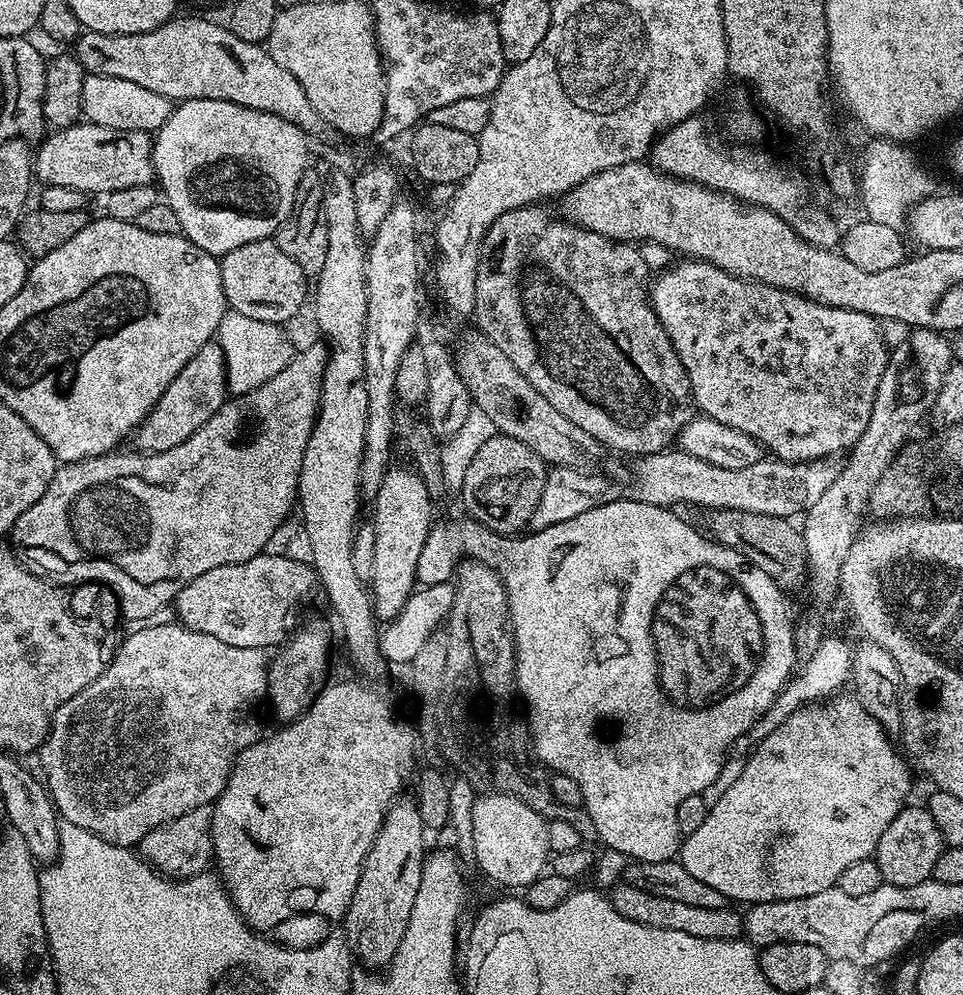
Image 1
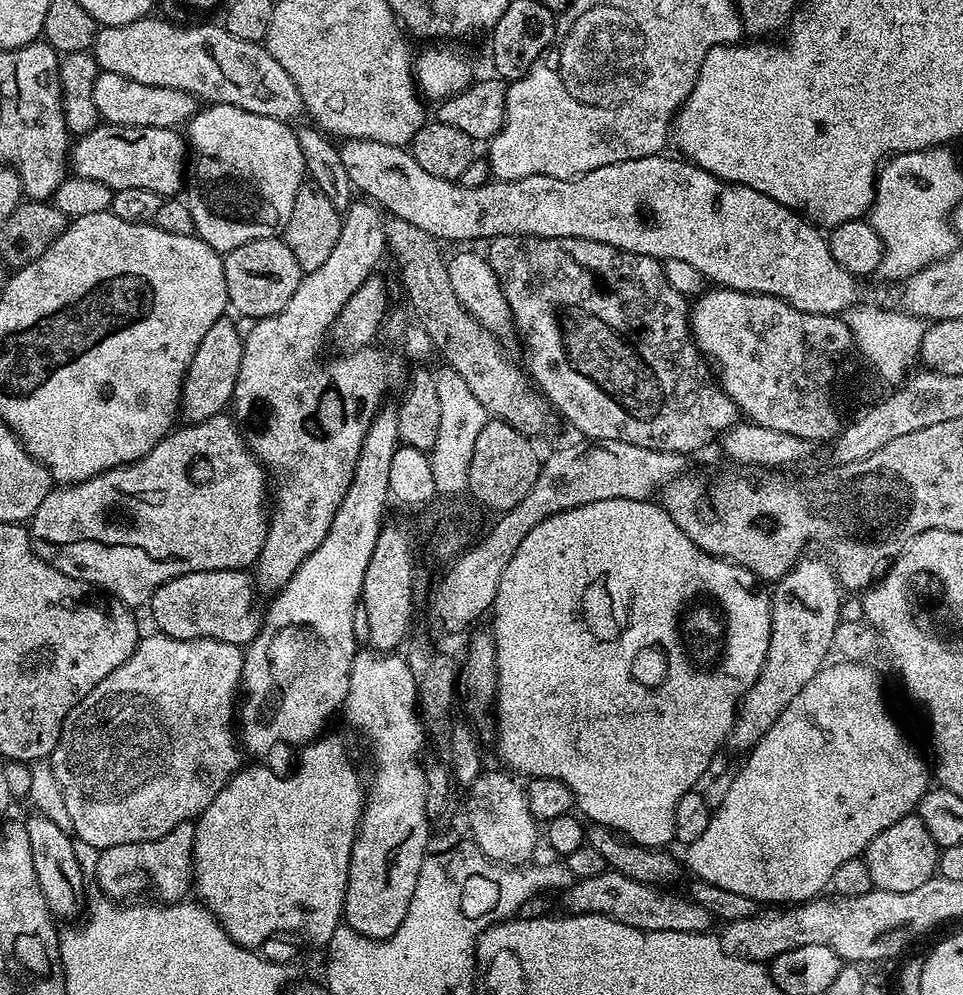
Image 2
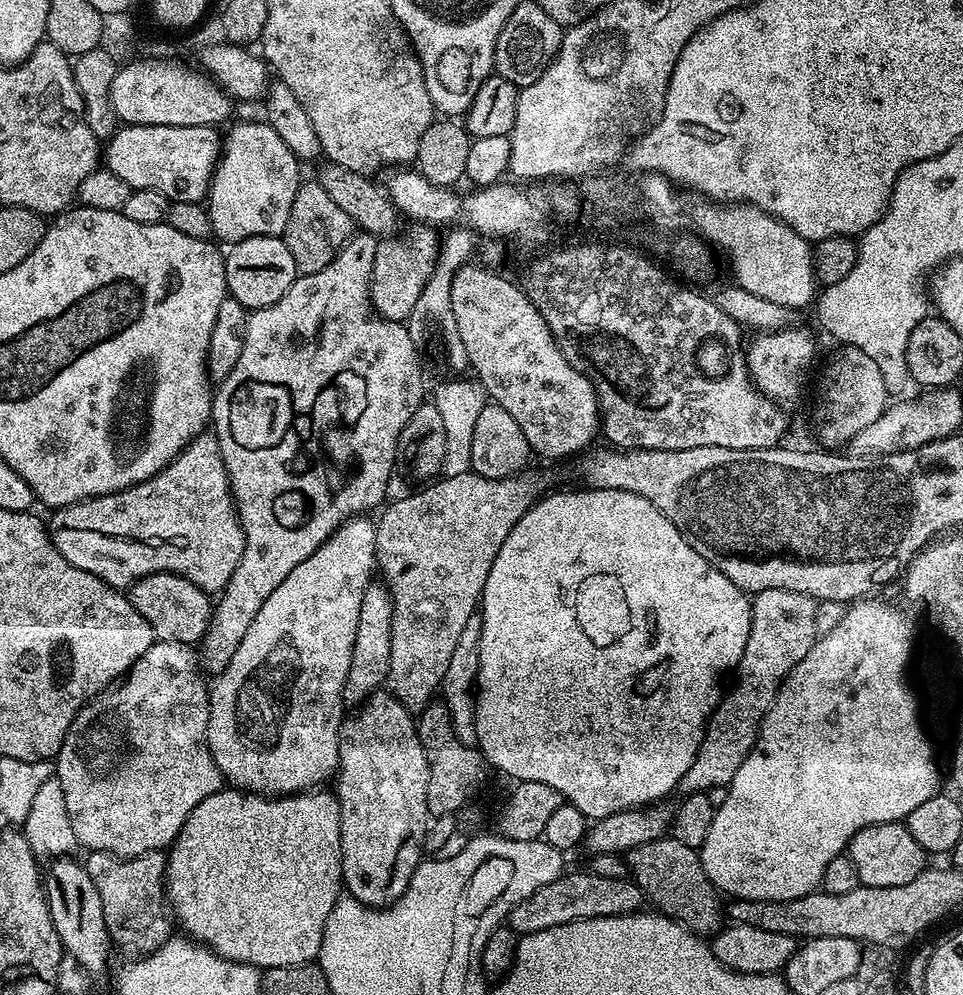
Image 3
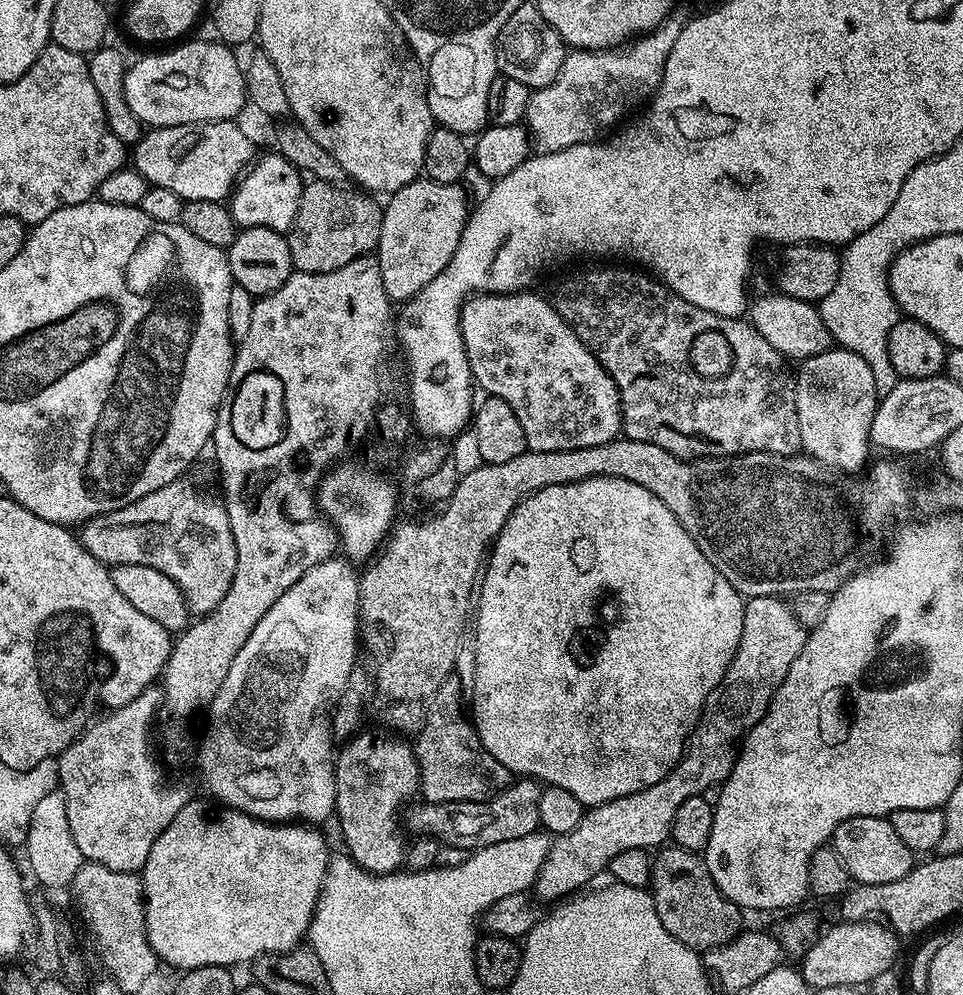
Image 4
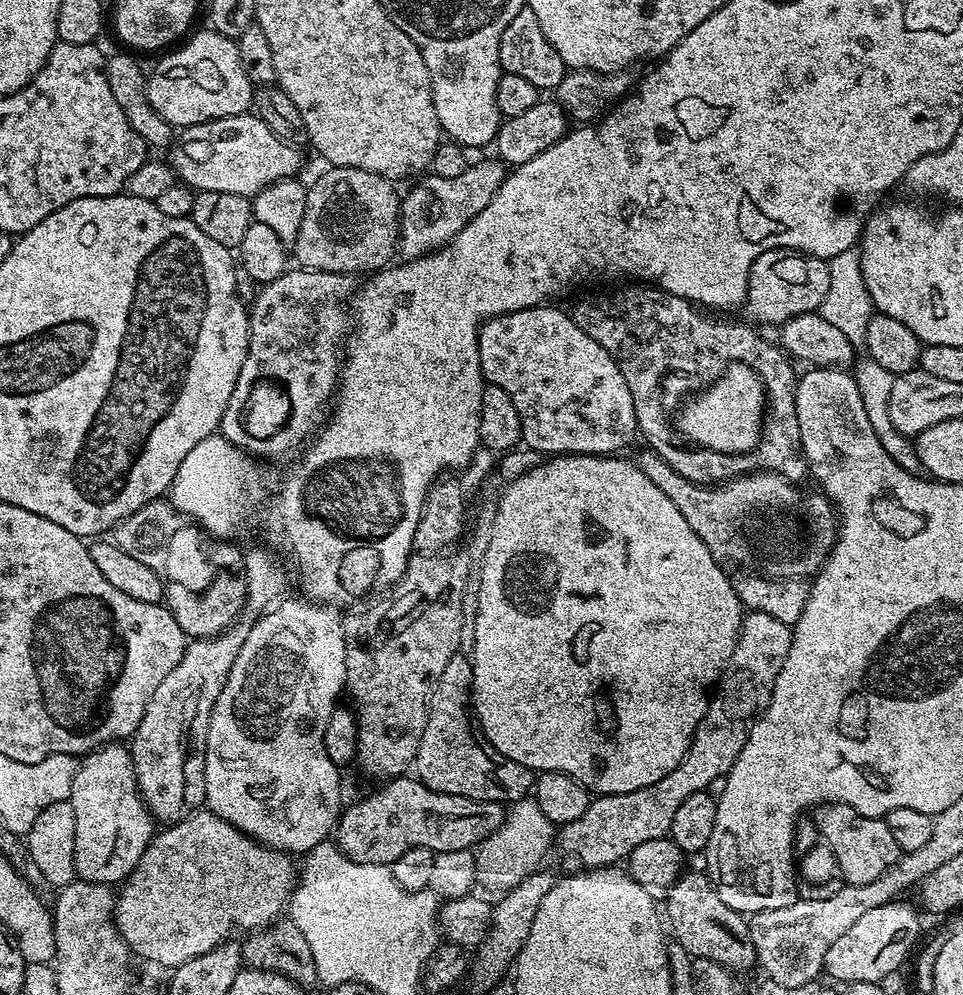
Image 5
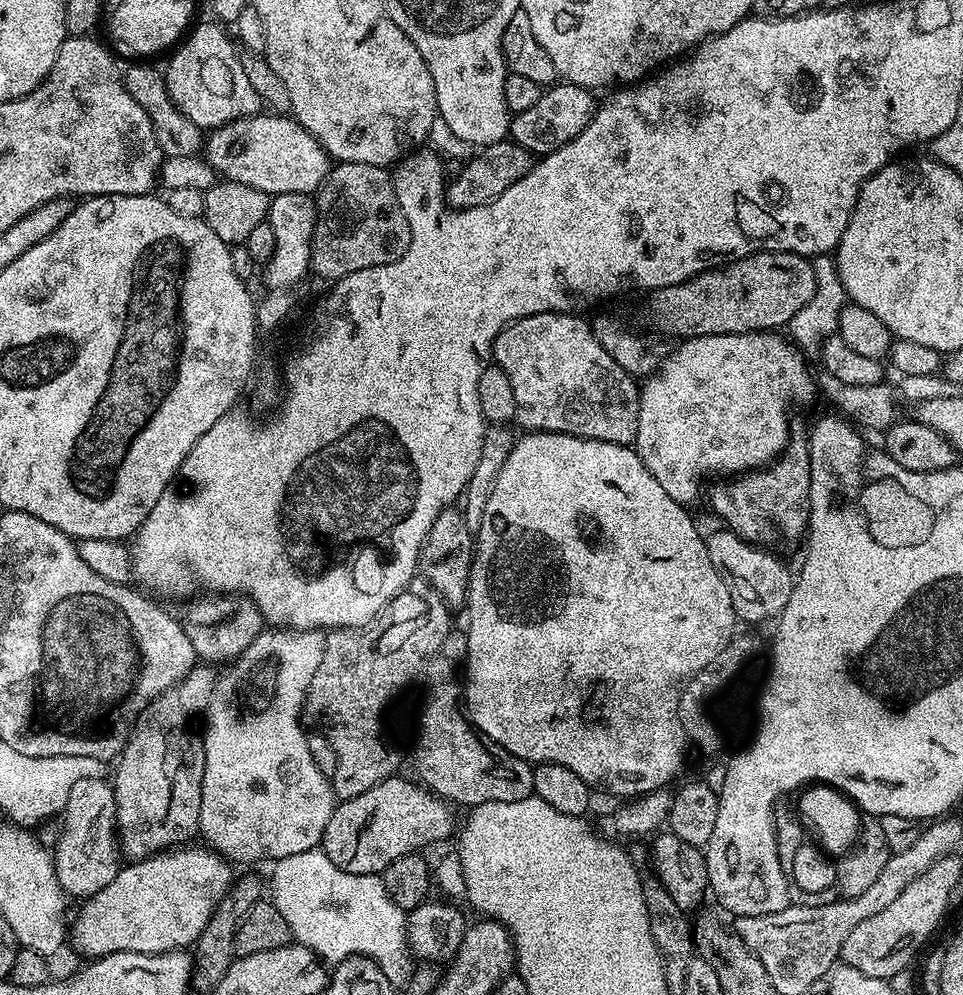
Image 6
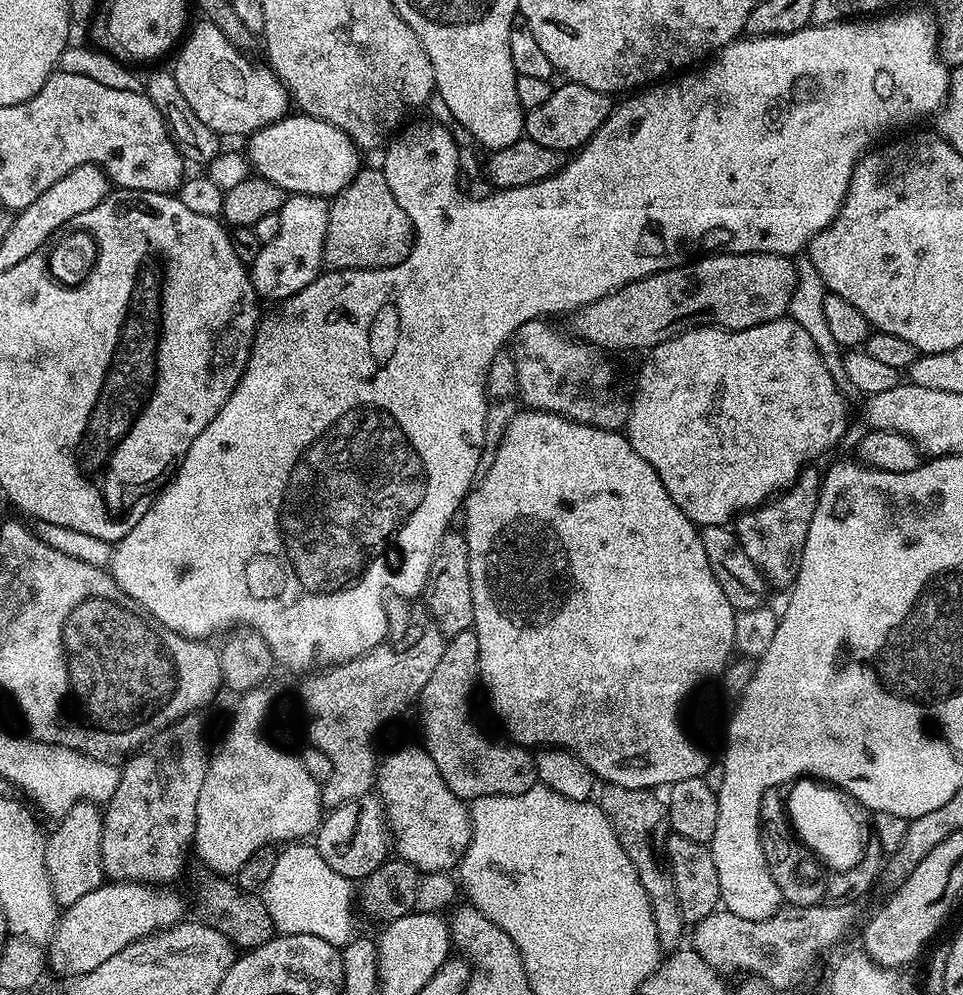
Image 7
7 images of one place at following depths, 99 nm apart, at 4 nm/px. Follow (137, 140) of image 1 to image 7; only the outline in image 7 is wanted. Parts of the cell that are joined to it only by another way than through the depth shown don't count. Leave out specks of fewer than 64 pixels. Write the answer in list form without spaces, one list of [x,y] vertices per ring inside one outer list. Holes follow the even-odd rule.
[[[289,114],[274,124],[267,124],[247,137],[246,144],[246,159],[255,175],[274,182],[279,188],[283,188],[285,193],[297,196],[334,197],[355,178],[362,167],[361,153],[345,132],[338,130],[338,126],[330,126],[330,122],[322,122],[318,118],[303,114]]]

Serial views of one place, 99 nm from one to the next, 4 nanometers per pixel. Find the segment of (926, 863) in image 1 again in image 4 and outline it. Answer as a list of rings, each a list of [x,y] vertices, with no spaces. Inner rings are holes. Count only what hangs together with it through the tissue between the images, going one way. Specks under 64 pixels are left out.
[[[859,816],[842,822],[834,830],[830,844],[838,850],[838,858],[846,862],[848,875],[856,884],[898,882],[898,878],[906,878],[914,866],[910,846],[898,838],[891,819],[883,816]]]

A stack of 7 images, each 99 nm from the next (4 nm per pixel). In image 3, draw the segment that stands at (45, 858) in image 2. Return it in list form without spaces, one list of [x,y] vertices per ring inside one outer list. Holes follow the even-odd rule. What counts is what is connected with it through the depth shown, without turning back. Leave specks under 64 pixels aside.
[[[71,855],[59,856],[47,865],[48,873],[45,871],[42,876],[44,896],[63,951],[73,956],[85,973],[93,974],[107,966],[114,941],[102,914],[98,886],[94,886],[94,878],[90,878],[87,867],[74,859]]]

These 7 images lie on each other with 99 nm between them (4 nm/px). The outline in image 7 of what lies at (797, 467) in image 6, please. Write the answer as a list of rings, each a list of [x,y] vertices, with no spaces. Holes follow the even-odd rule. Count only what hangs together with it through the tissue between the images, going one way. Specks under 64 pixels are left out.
[[[816,466],[803,468],[789,488],[759,508],[742,512],[735,517],[734,531],[741,546],[771,587],[773,584],[776,588],[788,590],[798,578],[798,570],[802,566],[802,550],[806,546],[806,534],[810,530],[810,518],[814,518],[814,510],[818,510],[821,483],[821,469],[816,469]]]

